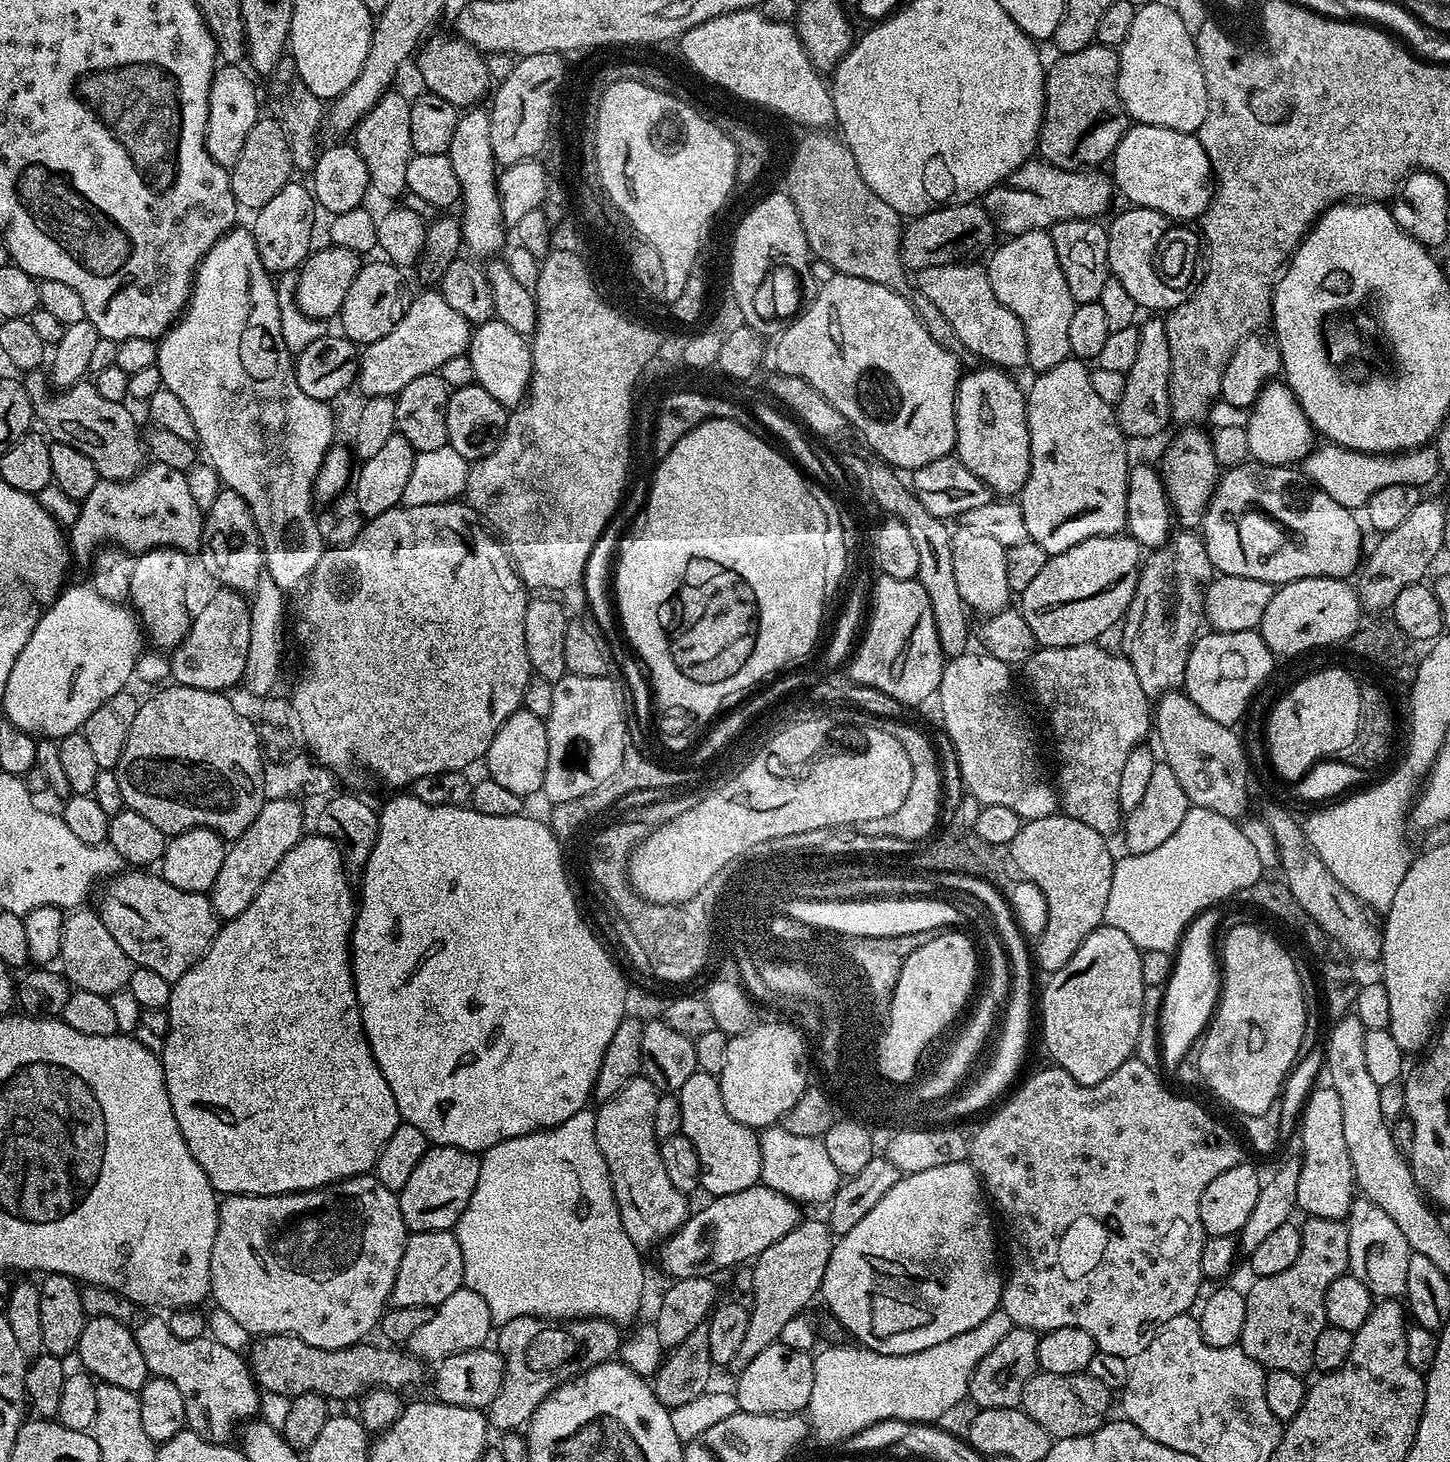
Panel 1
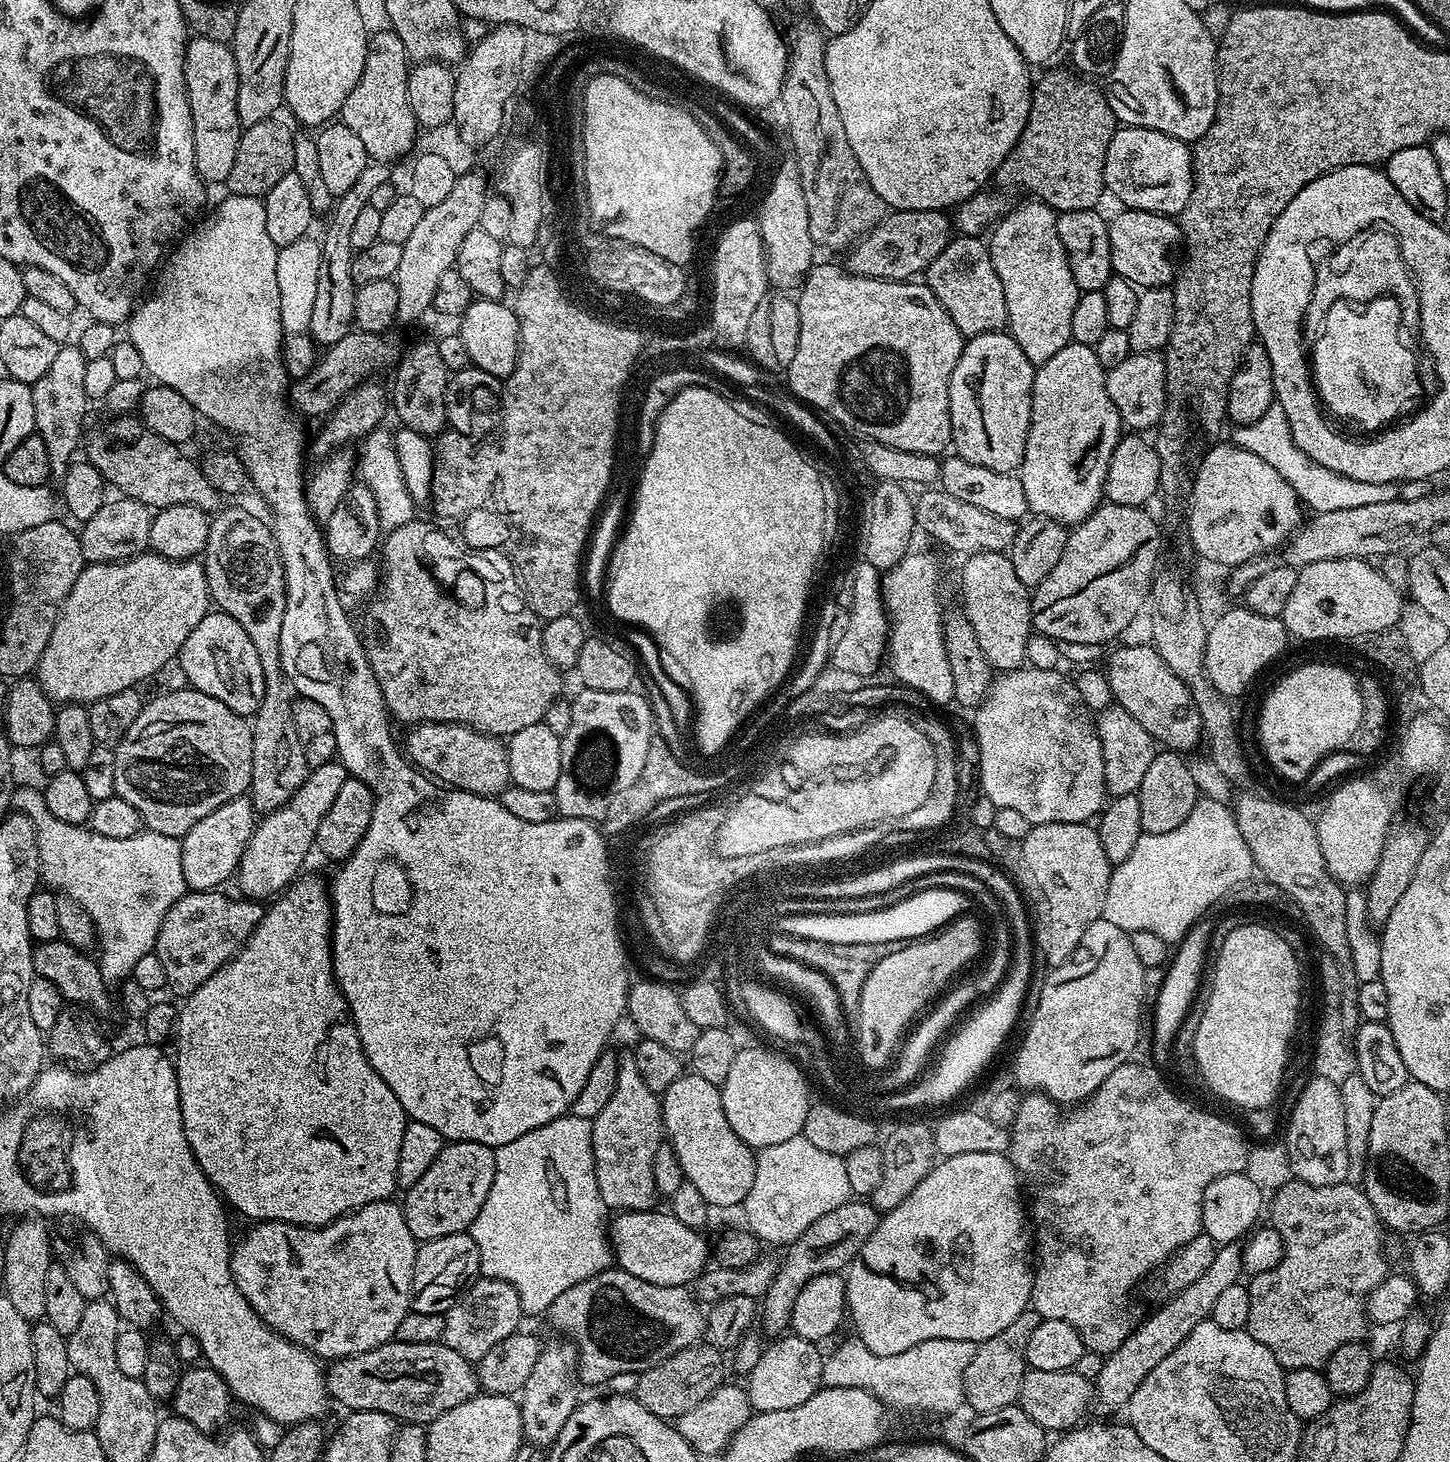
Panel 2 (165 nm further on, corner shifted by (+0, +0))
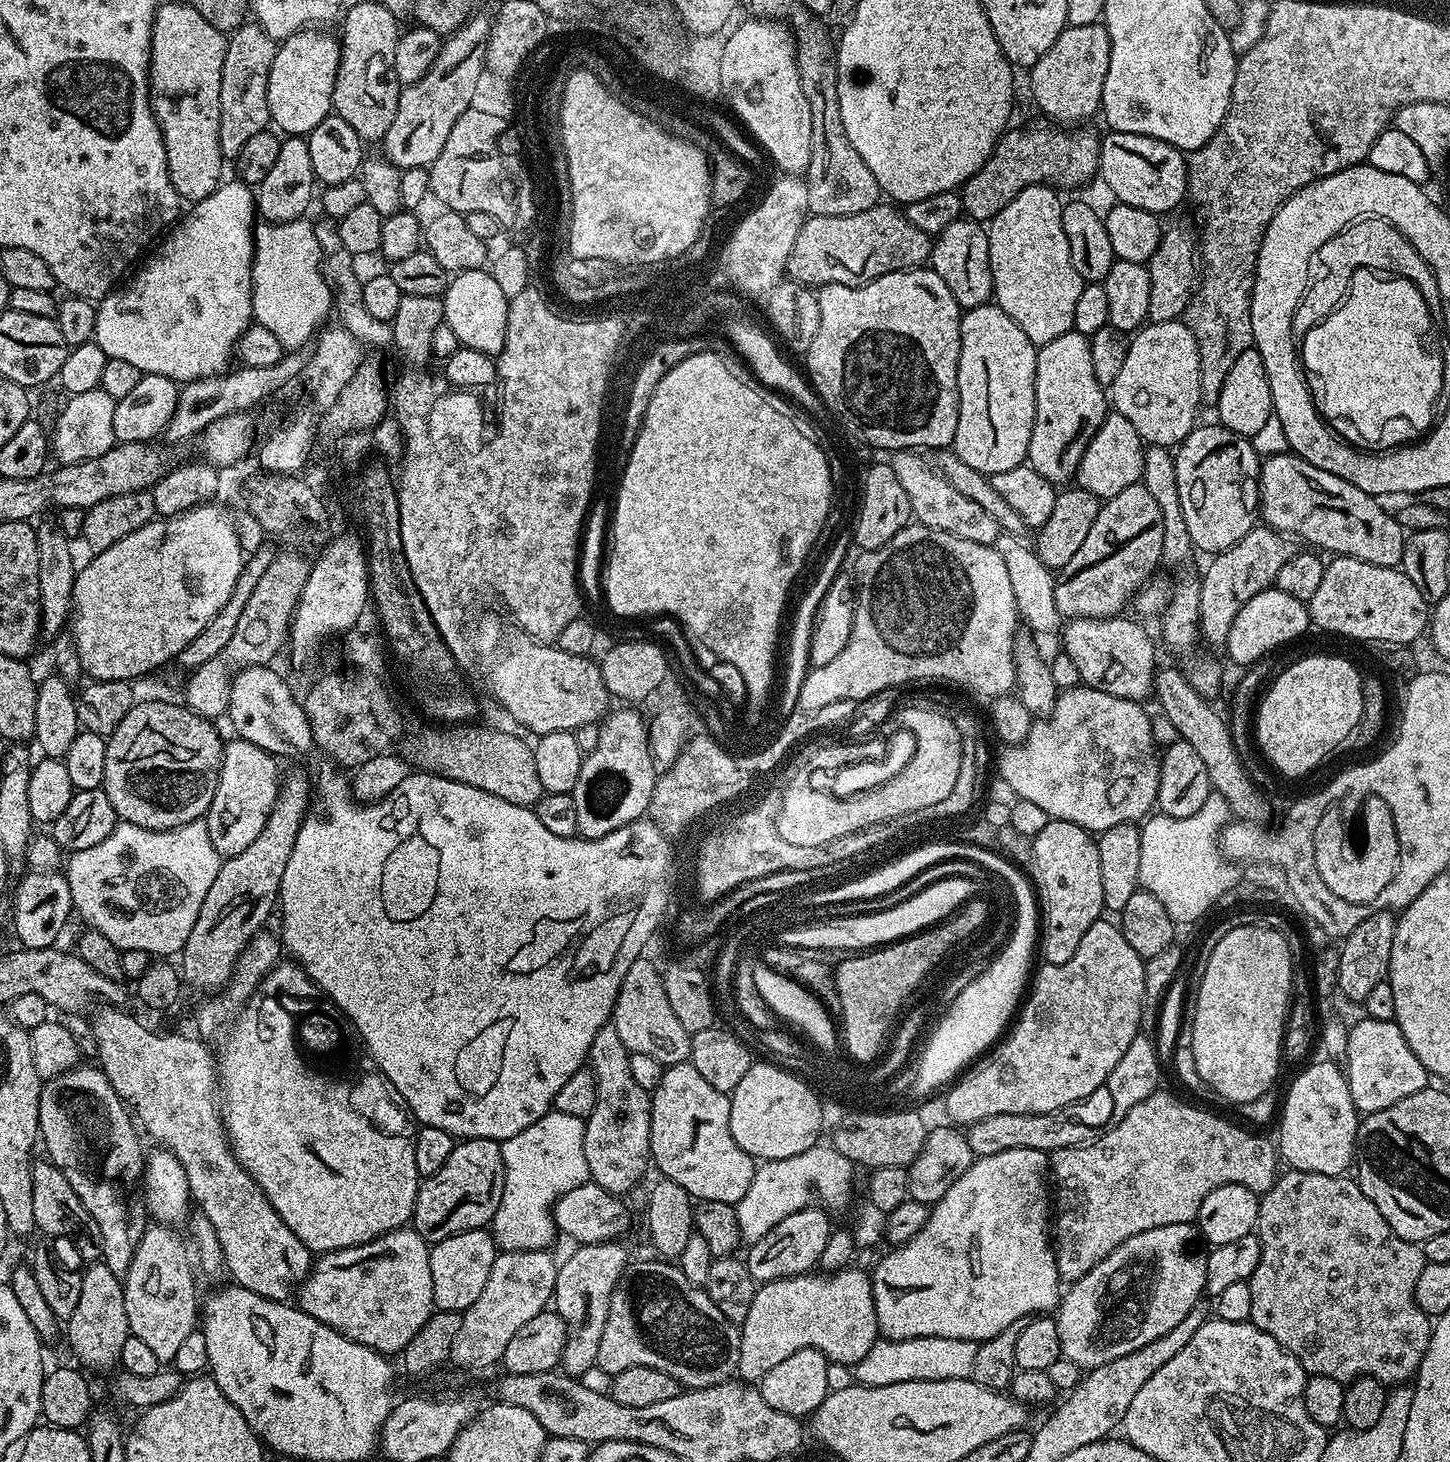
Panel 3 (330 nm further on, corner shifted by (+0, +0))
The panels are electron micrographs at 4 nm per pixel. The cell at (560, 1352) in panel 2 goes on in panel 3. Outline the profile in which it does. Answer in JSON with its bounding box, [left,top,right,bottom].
[554,1240,630,1378]

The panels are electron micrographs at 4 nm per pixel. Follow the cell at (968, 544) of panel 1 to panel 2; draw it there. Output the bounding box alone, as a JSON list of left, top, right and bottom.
[960,552,1034,672]

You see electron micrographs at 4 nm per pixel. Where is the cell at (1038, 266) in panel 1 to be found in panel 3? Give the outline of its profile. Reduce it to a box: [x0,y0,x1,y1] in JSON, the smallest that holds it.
[987,184,1086,346]

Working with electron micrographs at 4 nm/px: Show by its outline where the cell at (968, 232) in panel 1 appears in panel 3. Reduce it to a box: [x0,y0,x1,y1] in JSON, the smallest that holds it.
[786,202,933,286]

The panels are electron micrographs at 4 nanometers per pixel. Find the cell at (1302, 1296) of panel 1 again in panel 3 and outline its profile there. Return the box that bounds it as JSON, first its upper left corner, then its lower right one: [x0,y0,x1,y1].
[1249,1170,1433,1386]

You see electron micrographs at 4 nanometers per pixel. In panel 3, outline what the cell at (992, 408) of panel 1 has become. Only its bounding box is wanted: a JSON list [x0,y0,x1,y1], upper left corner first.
[951,302,1037,478]

